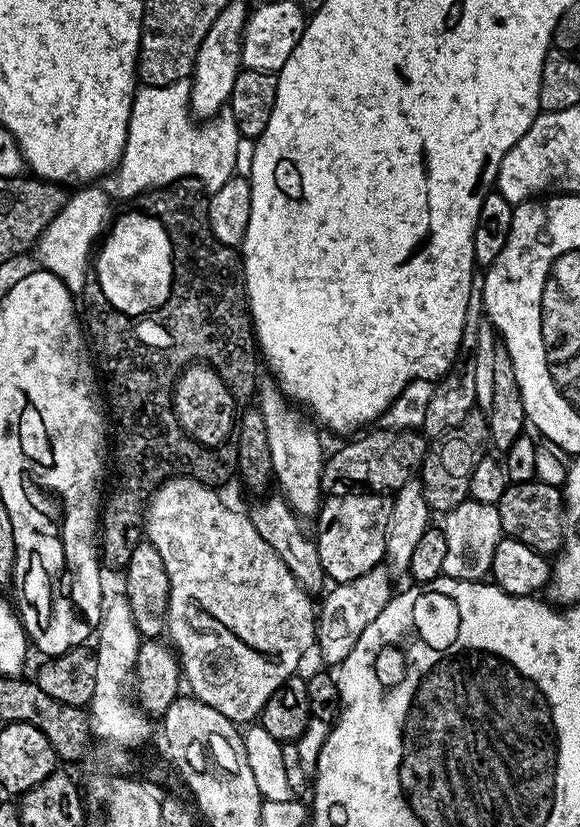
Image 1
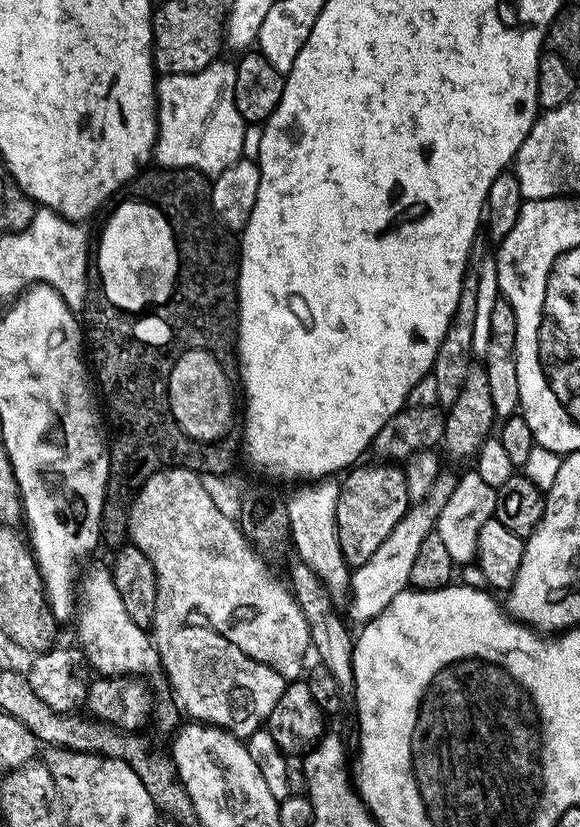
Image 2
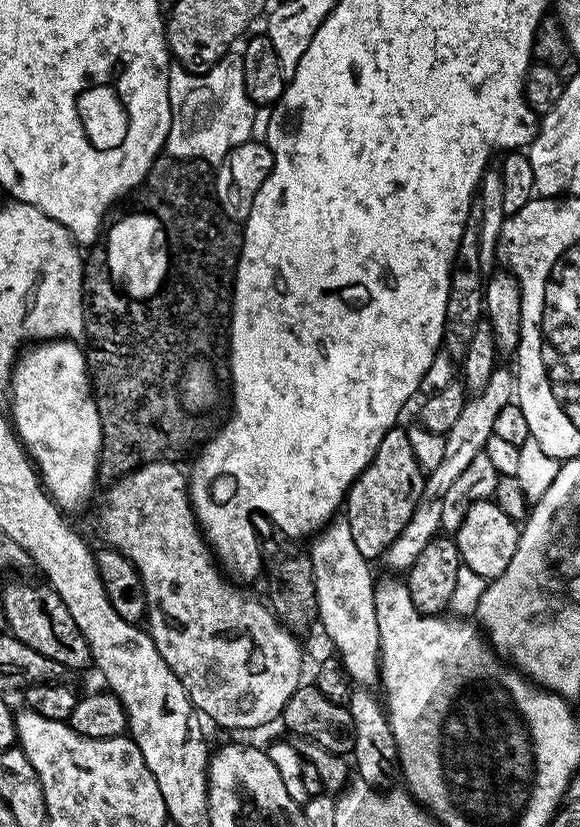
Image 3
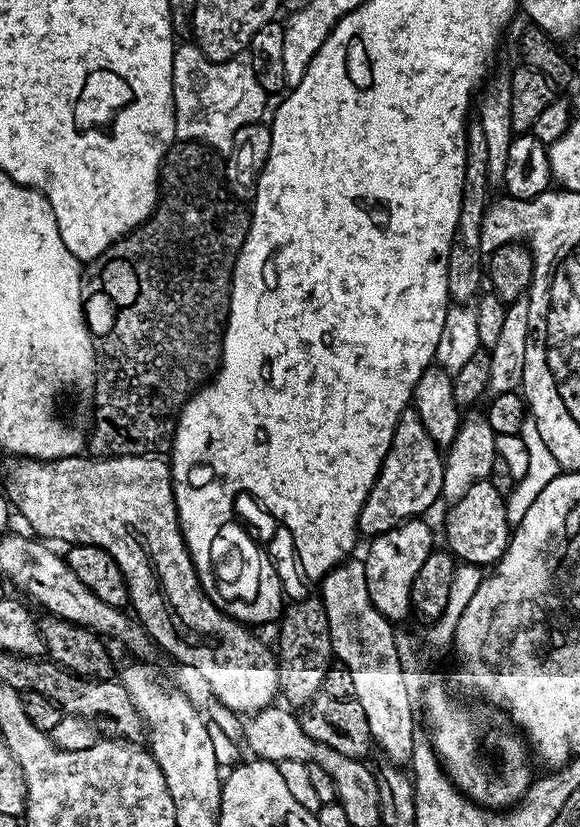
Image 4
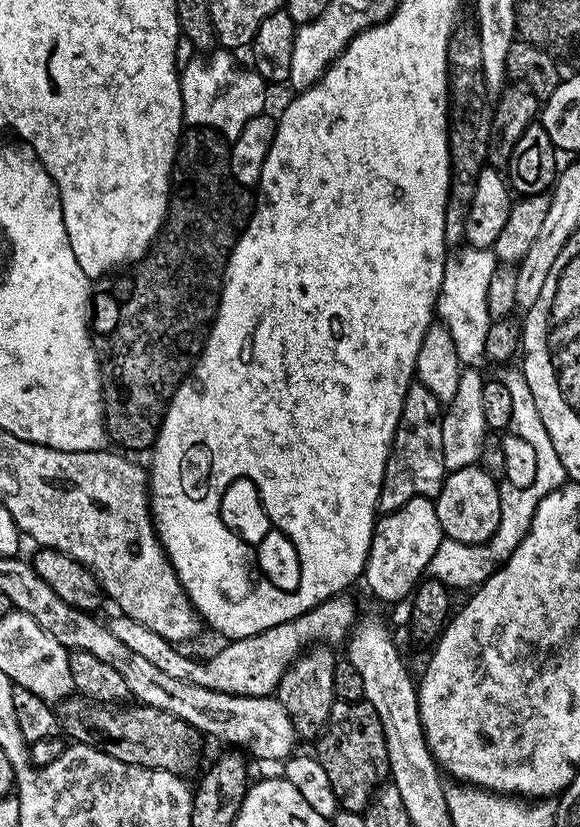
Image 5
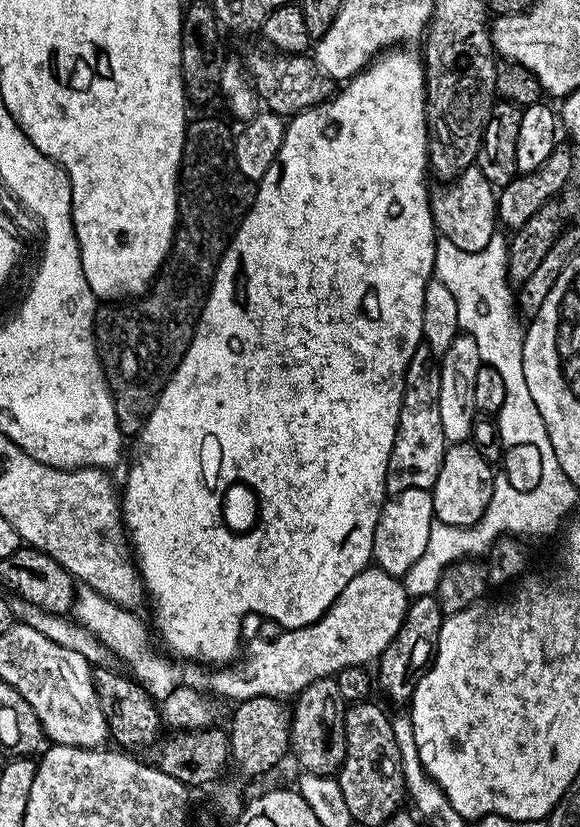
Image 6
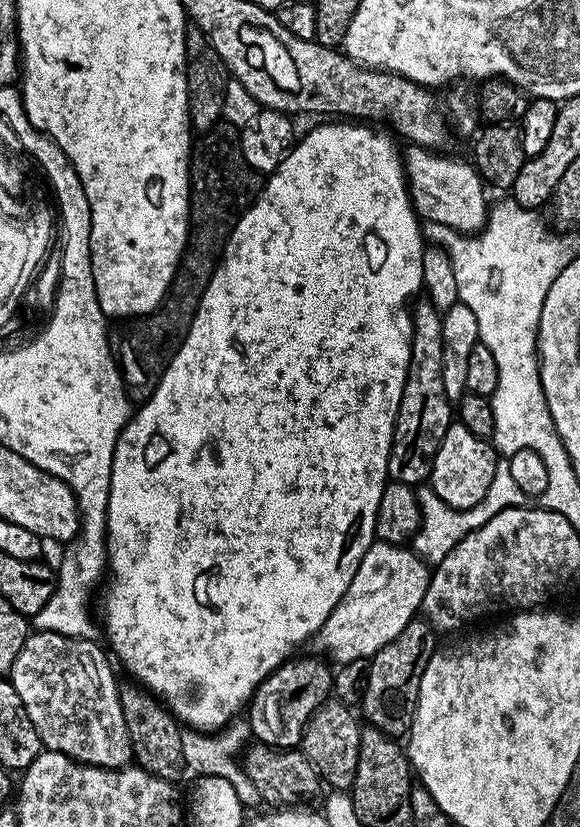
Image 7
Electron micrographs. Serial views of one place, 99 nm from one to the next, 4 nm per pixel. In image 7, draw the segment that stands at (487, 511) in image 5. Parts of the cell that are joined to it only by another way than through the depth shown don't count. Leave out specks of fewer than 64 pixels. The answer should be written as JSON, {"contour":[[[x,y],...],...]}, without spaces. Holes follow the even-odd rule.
{"contour":[[[453,422],[446,430],[446,438],[442,438],[442,446],[438,446],[438,454],[432,463],[430,485],[433,493],[443,500],[446,506],[464,509],[478,505],[478,502],[486,496],[486,492],[497,483],[496,459],[498,459],[498,453],[485,437],[470,434],[466,426]]]}

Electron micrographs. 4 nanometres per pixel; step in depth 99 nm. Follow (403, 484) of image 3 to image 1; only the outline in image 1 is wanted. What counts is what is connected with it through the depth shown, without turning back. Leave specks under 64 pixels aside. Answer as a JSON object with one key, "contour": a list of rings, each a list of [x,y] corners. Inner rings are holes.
{"contour":[[[348,490],[345,496],[329,495],[320,505],[315,517],[314,539],[322,570],[329,581],[336,584],[354,582],[370,570],[381,567],[386,556],[388,523],[392,514],[392,500],[387,495],[371,490]]]}

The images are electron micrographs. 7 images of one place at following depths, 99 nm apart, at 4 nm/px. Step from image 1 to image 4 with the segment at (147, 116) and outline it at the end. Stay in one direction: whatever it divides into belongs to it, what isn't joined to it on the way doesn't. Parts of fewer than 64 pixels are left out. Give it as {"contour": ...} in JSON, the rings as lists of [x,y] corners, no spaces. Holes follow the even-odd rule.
{"contour":[[[194,42],[177,45],[172,67],[172,89],[175,104],[175,132],[179,141],[194,140],[207,145],[221,154],[232,151],[234,136],[244,125],[257,123],[266,108],[268,94],[262,90],[254,76],[252,64],[247,59],[232,57],[226,62],[214,63],[202,54]]]}

